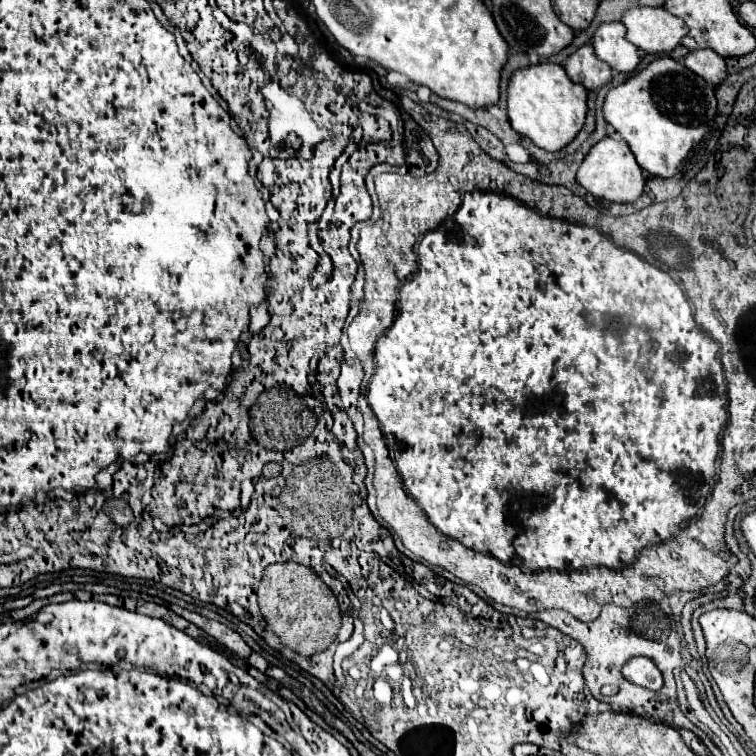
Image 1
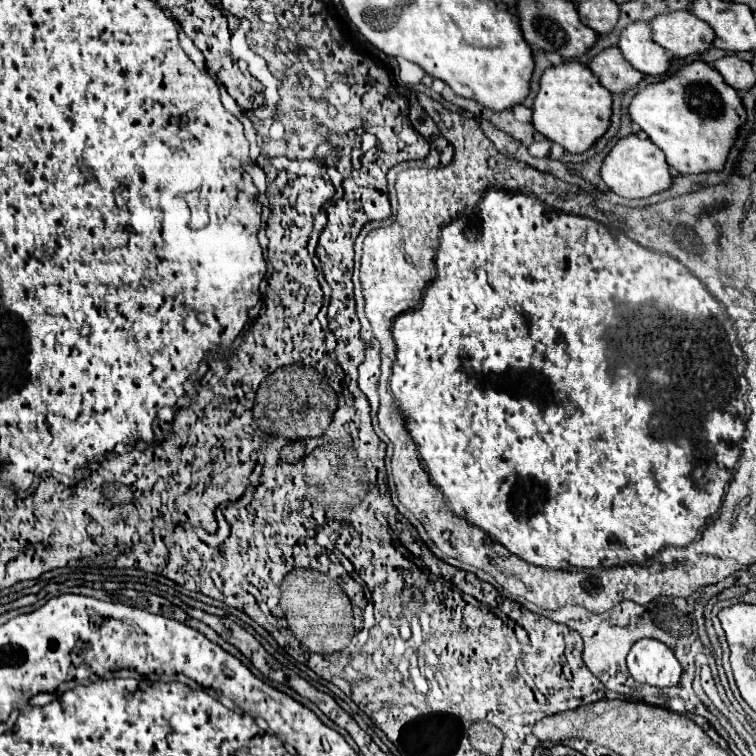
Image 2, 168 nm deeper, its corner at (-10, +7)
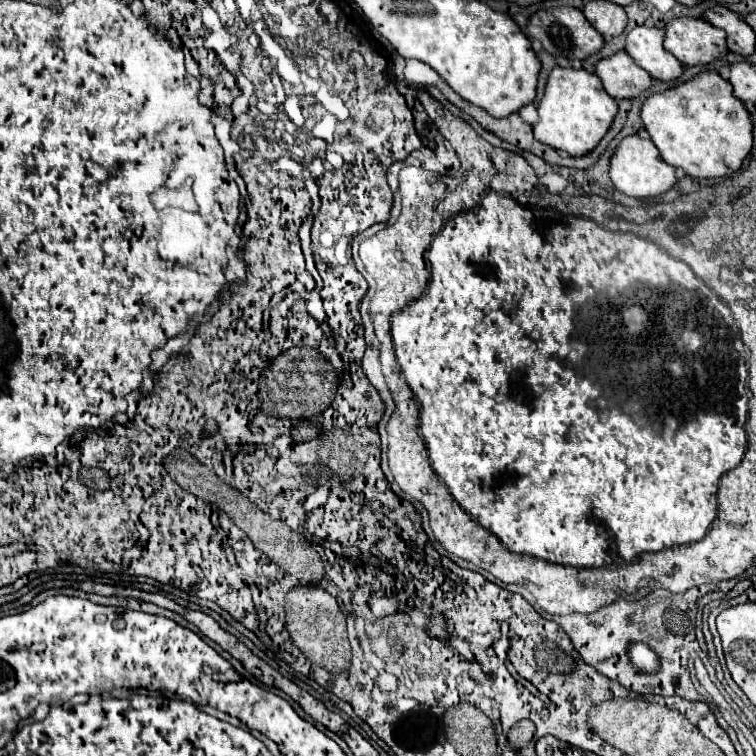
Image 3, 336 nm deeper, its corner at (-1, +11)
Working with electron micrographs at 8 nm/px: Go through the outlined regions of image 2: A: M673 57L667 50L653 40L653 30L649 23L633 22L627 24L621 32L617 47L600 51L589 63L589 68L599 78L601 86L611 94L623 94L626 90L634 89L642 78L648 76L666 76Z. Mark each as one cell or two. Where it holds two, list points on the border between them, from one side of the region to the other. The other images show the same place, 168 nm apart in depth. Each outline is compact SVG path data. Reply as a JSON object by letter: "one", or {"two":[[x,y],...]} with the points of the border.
{"A":{"two":[[616,47],[621,51],[623,57],[644,75]]}}

